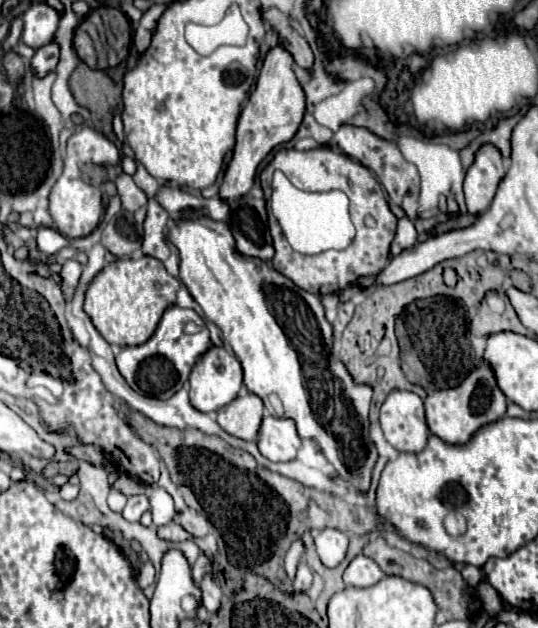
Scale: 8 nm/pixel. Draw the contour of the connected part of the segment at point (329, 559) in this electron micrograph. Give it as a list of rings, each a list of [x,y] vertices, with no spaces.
[[[325,528],[317,538],[315,538],[315,546],[317,546],[317,554],[321,558],[321,562],[327,568],[335,568],[343,562],[345,554],[347,554],[347,546],[349,546],[349,536],[345,532],[333,530],[333,528]]]

